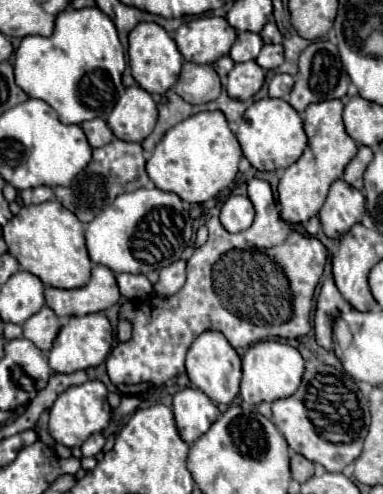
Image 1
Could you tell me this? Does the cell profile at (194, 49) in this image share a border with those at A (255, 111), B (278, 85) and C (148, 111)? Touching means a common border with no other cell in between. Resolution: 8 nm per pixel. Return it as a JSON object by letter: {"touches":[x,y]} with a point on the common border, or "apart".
{"A":"apart","B":"apart","C":"apart"}

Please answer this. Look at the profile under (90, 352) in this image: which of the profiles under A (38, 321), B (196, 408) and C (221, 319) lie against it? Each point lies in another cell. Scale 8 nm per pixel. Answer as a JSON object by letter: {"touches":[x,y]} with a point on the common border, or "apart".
{"A":{"touches":[55,337]},"B":"apart","C":{"touches":[109,352]}}

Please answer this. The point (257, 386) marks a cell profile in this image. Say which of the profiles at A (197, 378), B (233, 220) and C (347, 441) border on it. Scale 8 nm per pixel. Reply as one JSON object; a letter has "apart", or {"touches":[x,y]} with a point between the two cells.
{"A":{"touches":[240,378]},"B":"apart","C":{"touches":[295,390]}}

